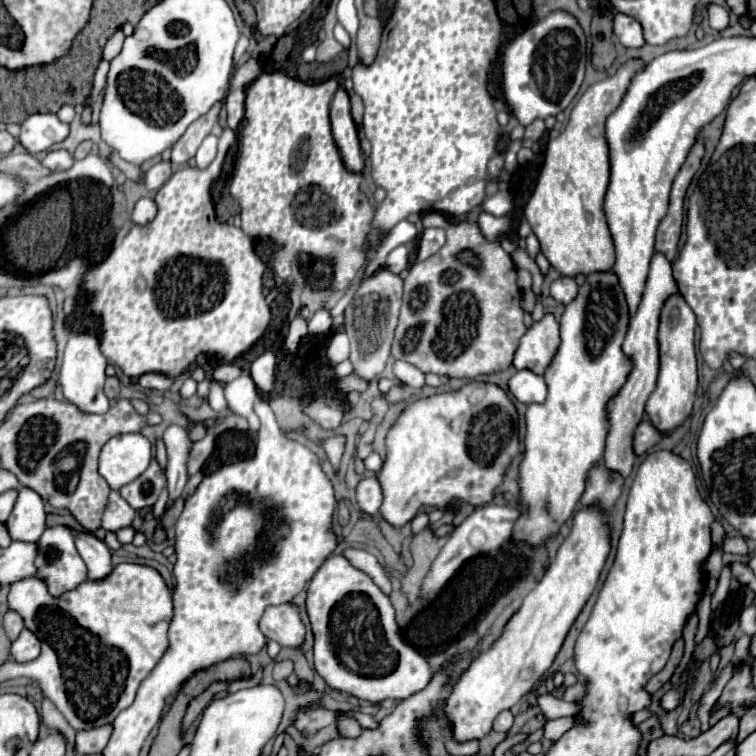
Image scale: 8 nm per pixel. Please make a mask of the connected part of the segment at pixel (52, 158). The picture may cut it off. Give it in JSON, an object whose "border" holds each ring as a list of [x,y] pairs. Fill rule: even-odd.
{"border":[[[52,150],[52,152],[48,152],[46,158],[42,160],[42,166],[48,168],[48,170],[54,170],[54,172],[68,170],[72,164],[74,164],[74,158],[72,158],[72,154],[66,152],[66,150]]]}

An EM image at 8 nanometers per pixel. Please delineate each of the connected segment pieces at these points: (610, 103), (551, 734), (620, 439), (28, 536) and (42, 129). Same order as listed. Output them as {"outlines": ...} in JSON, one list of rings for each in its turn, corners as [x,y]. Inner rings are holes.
{"outlines":[[[[632,58],[620,64],[614,76],[592,84],[582,94],[570,112],[564,132],[550,140],[538,184],[524,208],[542,252],[560,274],[568,274],[570,278],[590,274],[592,270],[610,270],[614,266],[614,242],[602,210],[610,182],[610,152],[604,126],[606,118],[620,106],[632,78],[644,68],[644,60]]],[[[556,718],[556,720],[548,720],[544,726],[544,738],[548,740],[558,740],[566,730],[570,730],[574,726],[576,718]]],[[[656,252],[650,264],[650,274],[648,274],[648,282],[646,282],[646,290],[642,294],[640,306],[634,312],[634,316],[630,318],[630,328],[624,340],[624,352],[634,360],[634,368],[628,374],[626,384],[622,386],[620,394],[616,398],[612,398],[612,402],[608,404],[608,412],[610,412],[610,432],[606,438],[606,452],[604,452],[604,462],[608,462],[608,466],[612,466],[612,470],[620,470],[620,474],[628,476],[634,464],[634,454],[632,454],[632,430],[636,428],[636,422],[642,420],[644,414],[644,406],[648,396],[652,394],[654,386],[656,386],[656,378],[658,378],[658,366],[660,366],[660,352],[658,352],[658,326],[660,326],[660,312],[662,306],[666,302],[666,298],[670,298],[672,294],[678,292],[676,280],[672,276],[672,262]]],[[[26,486],[18,488],[18,500],[6,522],[12,540],[38,542],[38,538],[46,530],[44,520],[46,520],[46,512],[40,494],[36,494],[32,488]]],[[[36,112],[22,122],[22,132],[18,140],[30,154],[36,154],[66,140],[68,132],[70,124],[64,124],[56,114]]]]}

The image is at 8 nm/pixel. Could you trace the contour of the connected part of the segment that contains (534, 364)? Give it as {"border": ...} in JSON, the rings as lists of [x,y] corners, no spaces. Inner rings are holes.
{"border":[[[544,314],[520,338],[520,346],[514,356],[514,368],[516,370],[528,368],[536,370],[536,374],[544,374],[548,362],[552,362],[552,354],[556,354],[558,344],[560,344],[558,322],[552,314]]]}

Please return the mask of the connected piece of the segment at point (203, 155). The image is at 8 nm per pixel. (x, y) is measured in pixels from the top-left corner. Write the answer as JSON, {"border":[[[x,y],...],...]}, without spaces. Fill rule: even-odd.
{"border":[[[210,134],[210,136],[204,138],[202,146],[200,146],[198,152],[196,152],[196,166],[198,166],[200,170],[208,168],[208,166],[212,164],[212,160],[216,158],[216,146],[218,146],[218,138],[216,138],[216,136]]]}

